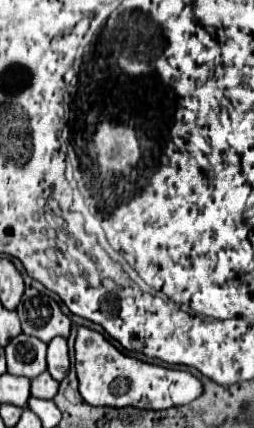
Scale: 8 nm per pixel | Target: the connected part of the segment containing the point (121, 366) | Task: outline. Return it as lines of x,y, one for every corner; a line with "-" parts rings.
79,327
75,339
75,369
79,379
81,397
95,407
141,407
141,409
169,409
187,405
201,395
201,381
193,377
189,371
167,369
151,363
143,363
139,359
127,357
117,351
101,333

